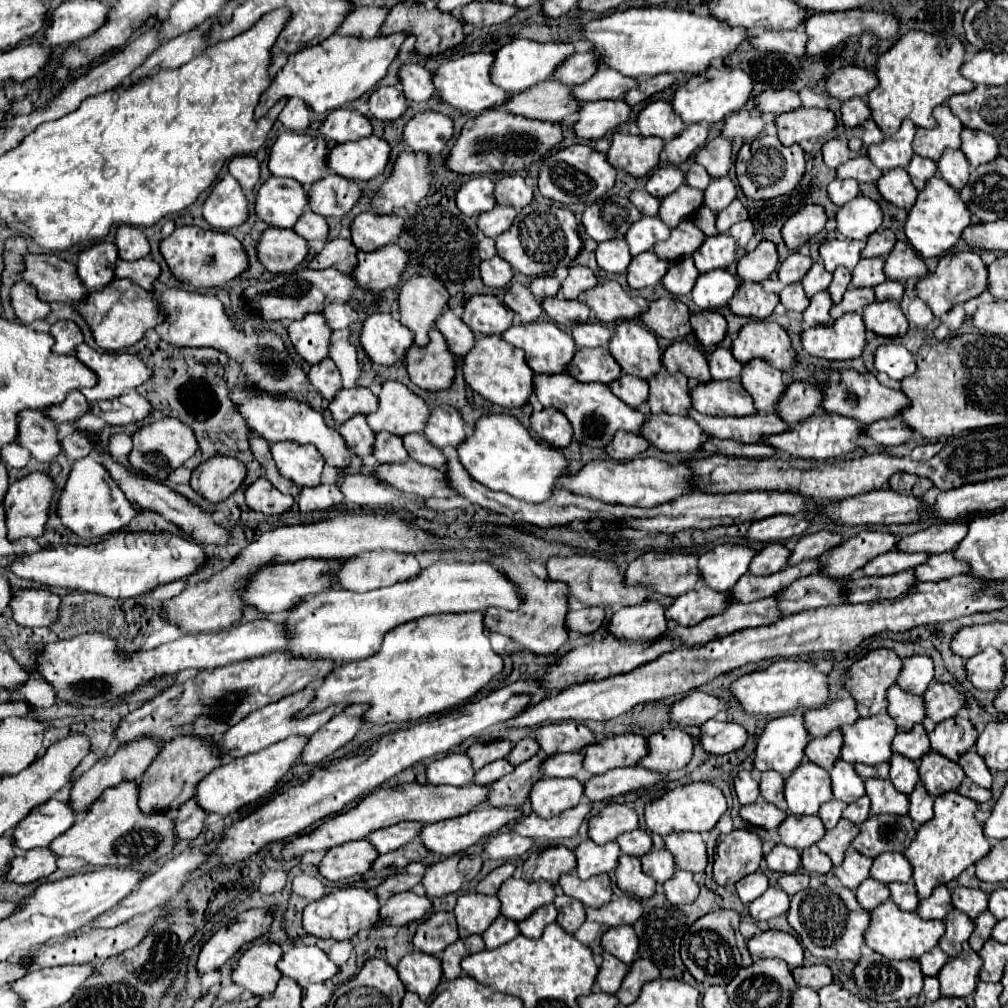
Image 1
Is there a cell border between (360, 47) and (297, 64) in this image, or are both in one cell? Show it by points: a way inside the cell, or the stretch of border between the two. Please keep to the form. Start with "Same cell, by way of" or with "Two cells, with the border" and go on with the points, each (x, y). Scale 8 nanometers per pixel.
Same cell, by way of (340, 57)

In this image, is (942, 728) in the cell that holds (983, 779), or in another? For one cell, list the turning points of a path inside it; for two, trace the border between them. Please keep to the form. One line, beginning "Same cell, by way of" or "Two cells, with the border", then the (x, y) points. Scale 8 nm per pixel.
Two cells, with the border (957, 763), (959, 756), (961, 756), (962, 753), (965, 753), (968, 749), (971, 749), (972, 747)

